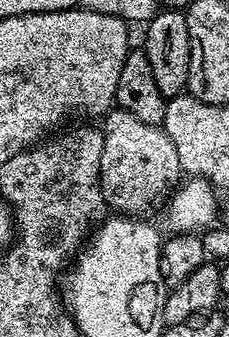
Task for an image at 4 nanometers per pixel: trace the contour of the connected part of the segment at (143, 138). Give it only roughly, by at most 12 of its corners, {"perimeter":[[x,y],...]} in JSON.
{"perimeter":[[102,116],[99,184],[123,217],[143,217],[180,186],[162,129]]}

